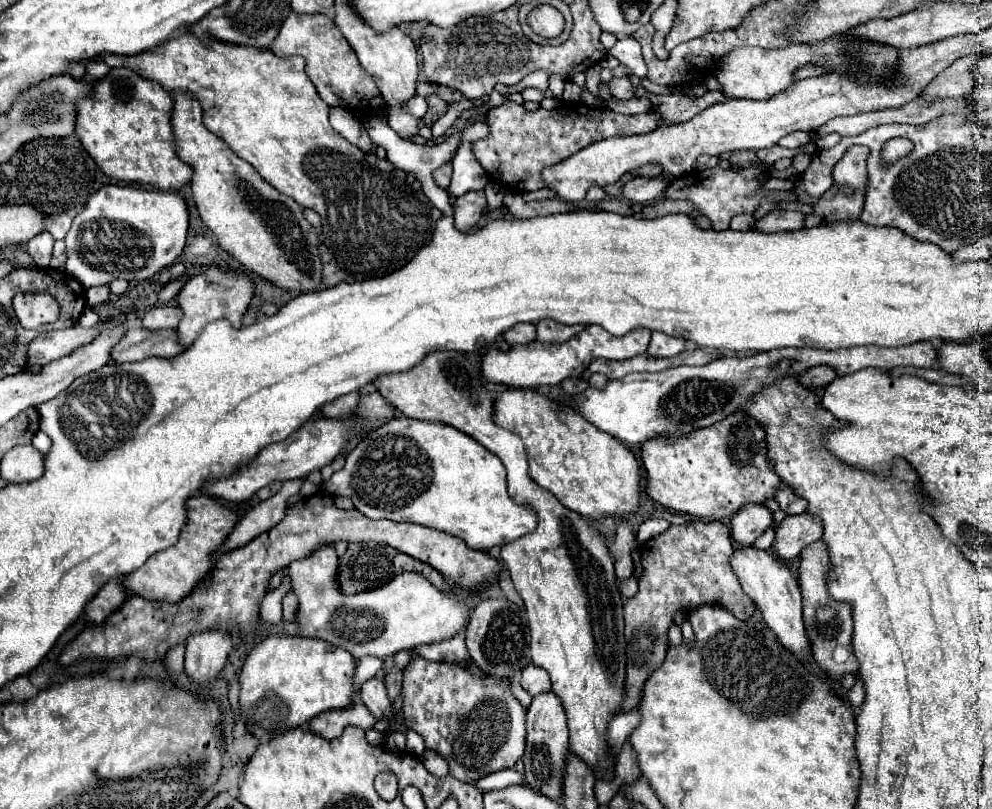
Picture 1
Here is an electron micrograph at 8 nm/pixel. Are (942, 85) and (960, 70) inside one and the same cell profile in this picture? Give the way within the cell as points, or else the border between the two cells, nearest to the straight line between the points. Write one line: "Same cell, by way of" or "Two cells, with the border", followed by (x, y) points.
Same cell, by way of (951, 80)

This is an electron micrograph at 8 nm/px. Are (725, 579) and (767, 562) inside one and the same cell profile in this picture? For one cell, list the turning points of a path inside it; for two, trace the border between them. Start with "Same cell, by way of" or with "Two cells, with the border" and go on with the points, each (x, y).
Two cells, with the border (734, 545), (733, 553), (729, 560), (732, 571), (738, 578), (742, 591), (756, 604), (757, 609)

